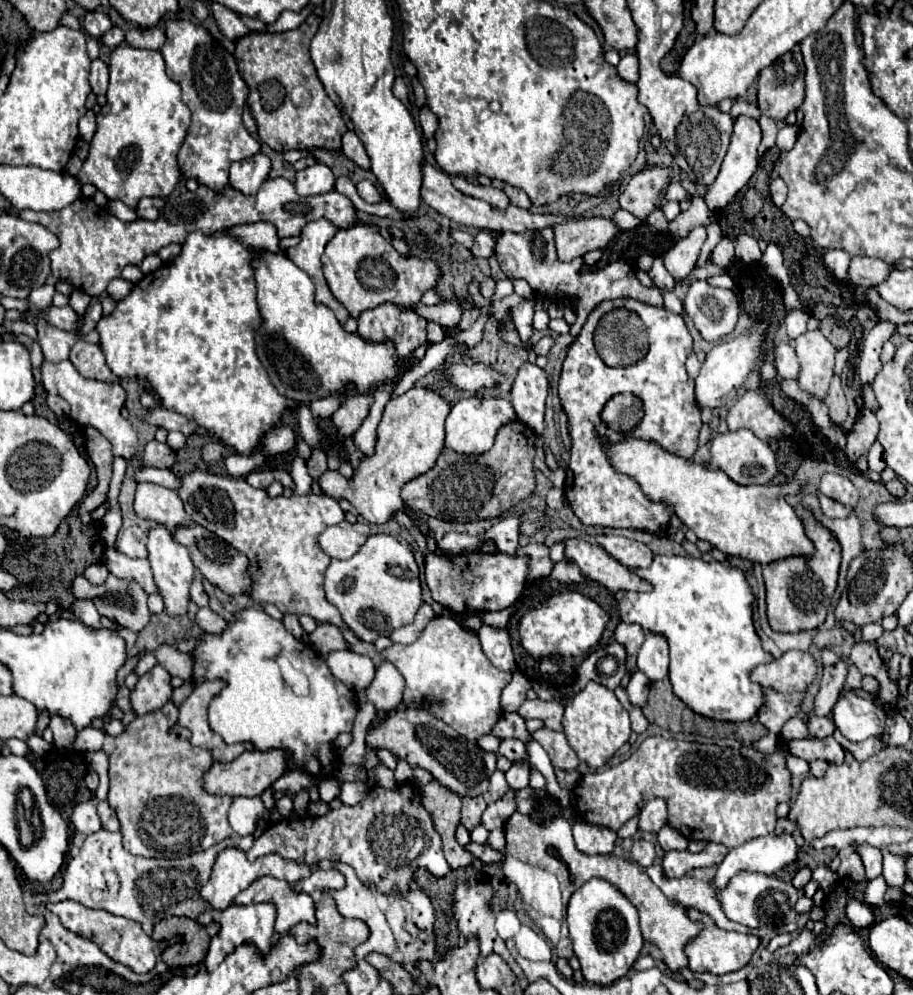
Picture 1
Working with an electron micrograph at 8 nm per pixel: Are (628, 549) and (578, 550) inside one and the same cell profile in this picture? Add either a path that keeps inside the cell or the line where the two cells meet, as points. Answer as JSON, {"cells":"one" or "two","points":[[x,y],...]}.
{"cells":"two","points":[[595,542],[605,548],[621,564],[634,569]]}

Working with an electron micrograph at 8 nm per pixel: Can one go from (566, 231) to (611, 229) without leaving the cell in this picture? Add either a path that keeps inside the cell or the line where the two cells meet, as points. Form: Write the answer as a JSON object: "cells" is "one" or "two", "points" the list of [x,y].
{"cells":"one","points":[[589,227]]}

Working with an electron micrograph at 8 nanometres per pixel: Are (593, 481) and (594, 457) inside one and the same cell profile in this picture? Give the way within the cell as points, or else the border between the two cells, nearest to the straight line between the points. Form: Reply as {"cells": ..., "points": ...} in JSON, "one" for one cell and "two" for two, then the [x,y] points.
{"cells":"one","points":[[602,473]]}

